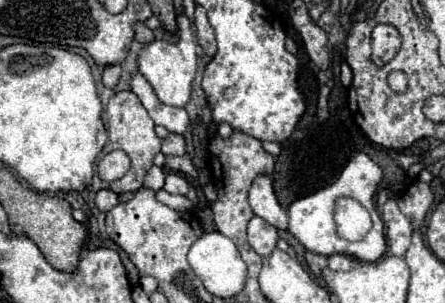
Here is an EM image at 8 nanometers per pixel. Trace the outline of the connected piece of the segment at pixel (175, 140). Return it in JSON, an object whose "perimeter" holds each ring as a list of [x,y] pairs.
{"perimeter":[[[168,134],[162,140],[162,152],[166,156],[184,156],[186,154],[186,140],[182,134]]]}

